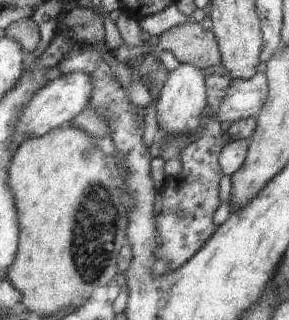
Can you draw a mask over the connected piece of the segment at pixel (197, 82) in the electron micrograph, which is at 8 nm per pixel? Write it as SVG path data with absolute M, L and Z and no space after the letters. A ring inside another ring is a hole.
M180 63L177 69L168 71L165 84L159 92L157 106L157 124L163 133L167 135L187 135L187 133L199 132L203 126L202 114L207 102L207 87L205 77L195 65Z

